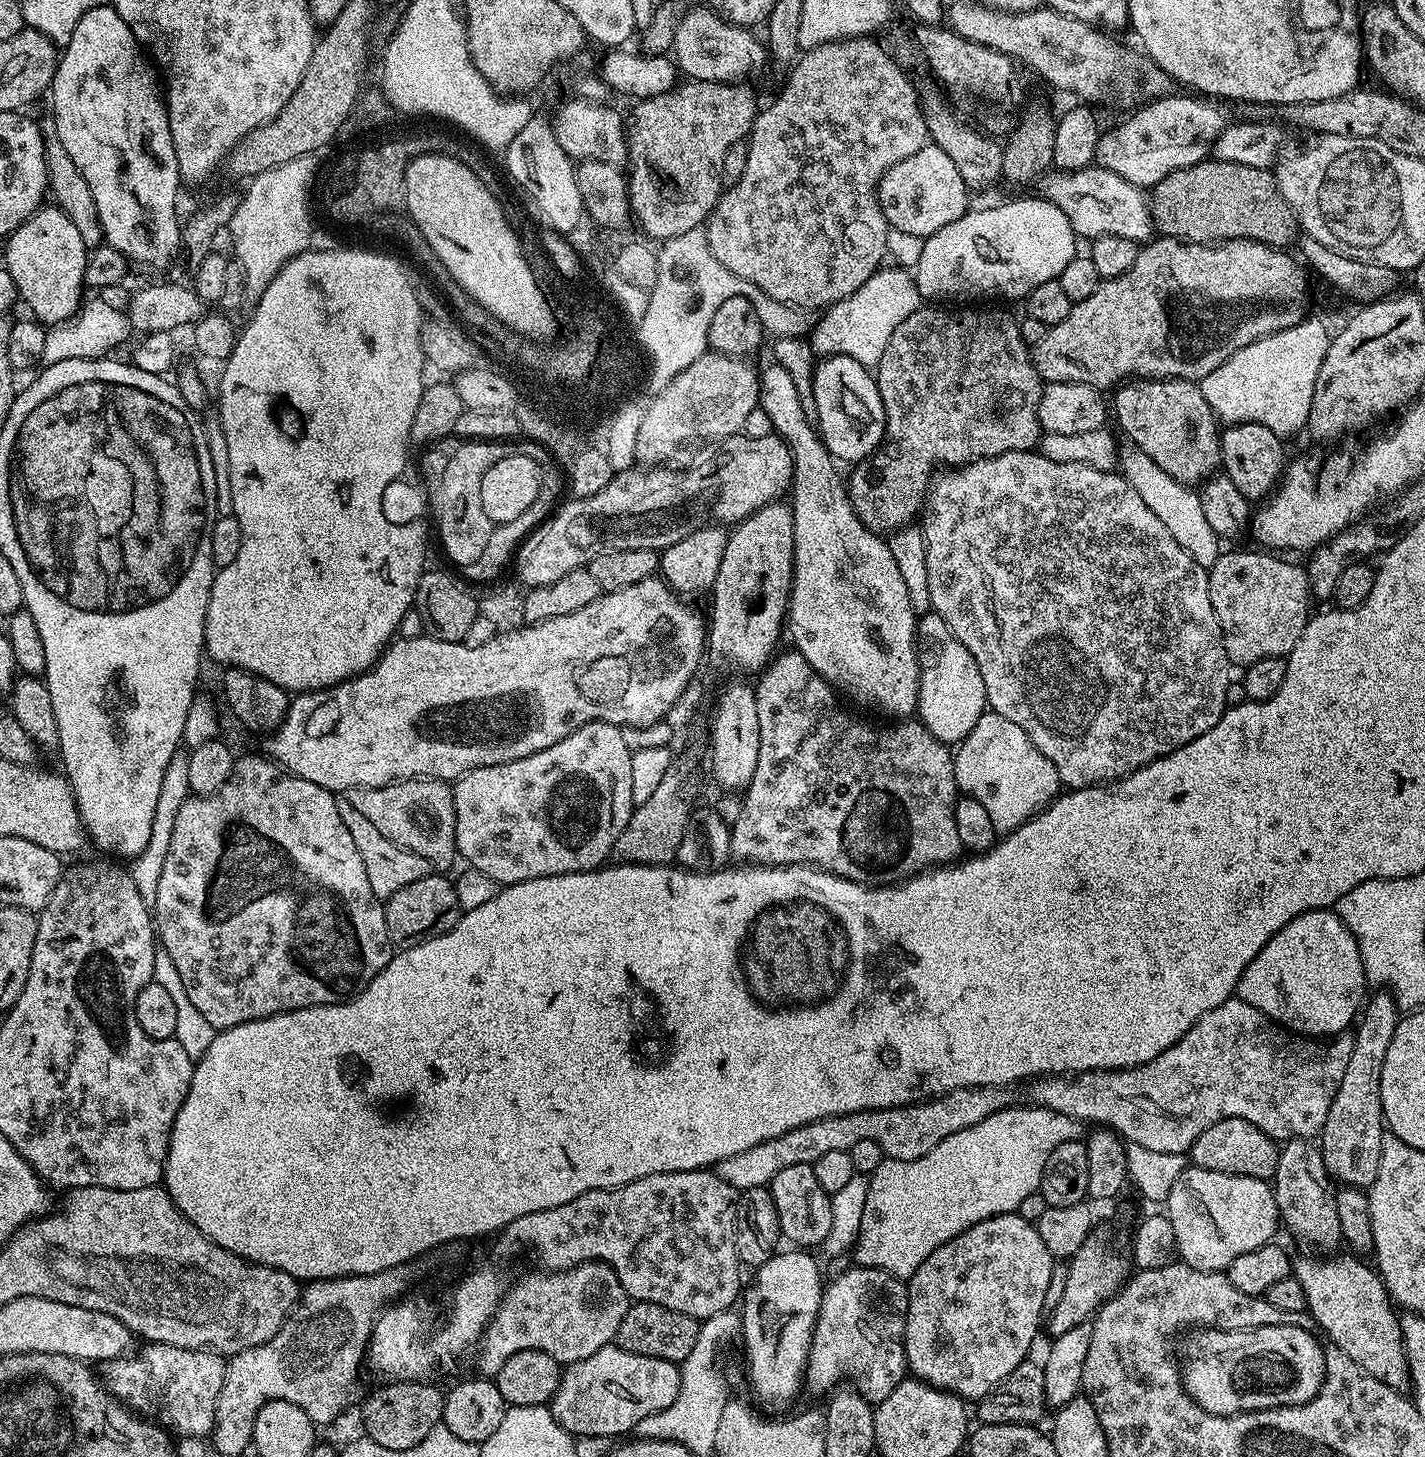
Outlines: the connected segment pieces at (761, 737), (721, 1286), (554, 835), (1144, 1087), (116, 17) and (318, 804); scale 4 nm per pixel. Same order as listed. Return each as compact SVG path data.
M795 650L784 652L781 656L773 655L759 673L758 679L760 681L755 681L754 684L758 708L758 766L754 766L754 778L743 793L745 796L740 804L740 813L737 814L736 821L733 819L730 824L732 837L729 853L733 861L743 862L748 866L810 864L847 880L856 880L859 884L872 884L879 880L899 882L909 876L915 876L917 872L923 872L925 868L943 866L955 861L961 855L962 845L958 838L958 826L954 822L953 810L958 795L954 774L954 752L949 745L930 734L928 727L916 718L884 722L888 723L884 725L859 720L854 713L847 712L840 705L841 697L834 691L833 685L822 679L812 669L810 662L806 662L806 658L802 658L802 654Z
M697 1170L695 1172L663 1172L662 1174L650 1174L646 1178L638 1178L629 1184L623 1184L621 1188L599 1188L590 1190L574 1202L566 1202L562 1206L554 1206L550 1210L538 1210L534 1214L526 1214L514 1222L510 1222L507 1228L503 1229L502 1237L512 1248L529 1248L538 1259L541 1260L543 1267L548 1270L563 1270L573 1268L576 1264L584 1264L587 1260L601 1260L603 1264L608 1264L614 1270L618 1282L622 1282L622 1290L633 1301L645 1300L658 1306L666 1306L670 1310L678 1310L682 1314L690 1314L697 1320L703 1322L719 1312L729 1311L732 1304L737 1303L738 1297L742 1292L740 1284L740 1271L742 1265L738 1258L736 1249L736 1198L738 1190L730 1186L714 1170Z
M595 720L592 724L582 726L562 742L554 742L554 746L546 746L546 750L538 750L538 754L530 754L526 758L511 760L498 766L482 766L471 768L465 776L452 784L452 797L454 798L454 814L456 815L456 850L461 861L469 868L477 868L482 874L494 878L497 885L507 886L526 882L534 878L550 878L562 874L574 874L575 872L591 872L592 869L601 867L604 859L612 856L614 842L618 842L618 834L626 830L626 826L632 817L632 795L630 794L630 758L633 749L628 748L622 742L620 728L615 724L607 724L601 720Z
M1233 998L1214 1006L1214 1010L1206 1010L1158 1058L1137 1068L1041 1076L1027 1085L1028 1096L1033 1105L1053 1108L1081 1122L1093 1120L1093 1125L1112 1129L1129 1144L1175 1156L1187 1153L1198 1134L1214 1126L1214 1122L1222 1122L1222 1118L1242 1118L1277 1142L1316 1138L1324 1128L1326 1114L1330 1114L1330 1102L1334 1102L1334 1094L1342 1086L1351 1049L1351 1035L1324 1039L1293 1034L1254 1010L1254 1006Z
M101 2L78 18L70 42L63 45L56 61L51 96L50 116L56 121L56 133L70 158L74 158L78 170L82 170L82 178L86 178L90 185L106 243L117 248L133 265L166 267L181 247L182 227L181 217L176 217L176 195L182 181L178 158L174 154L174 138L170 138L166 96L157 69L150 63L130 26L126 26L124 19L112 9L111 3Z
M267 755L244 756L235 761L232 765L232 773L228 781L220 787L217 792L211 792L209 796L189 795L186 802L182 802L182 810L178 810L178 818L174 818L174 834L170 834L170 850L166 850L166 863L162 865L162 878L158 878L158 894L154 905L154 927L158 937L159 947L166 954L170 954L174 967L178 969L178 974L182 974L182 986L186 986L186 998L190 998L190 1003L202 1013L202 1018L210 1022L217 1030L233 1028L246 1022L261 1020L267 1016L276 1016L280 1012L293 1012L299 1008L313 1008L323 1004L338 1004L341 1000L347 1000L356 995L361 988L371 982L376 975L392 961L394 955L394 945L386 930L386 918L384 917L384 904L370 890L370 878L366 878L366 866L362 862L362 854L358 854L358 846L354 846L354 838L350 838L350 830L346 822L342 822L342 814L338 814L336 796L328 788L318 786L314 782L306 782L306 778L298 778L293 772L288 772L281 768L275 760Z

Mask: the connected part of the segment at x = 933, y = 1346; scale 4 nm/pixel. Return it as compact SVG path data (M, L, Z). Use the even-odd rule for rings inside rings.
M1007 1212L994 1218L986 1218L974 1226L970 1226L964 1232L958 1233L954 1238L950 1238L950 1242L938 1246L938 1250L934 1250L934 1254L930 1254L930 1258L926 1258L926 1262L922 1262L922 1266L918 1266L918 1270L914 1270L914 1274L906 1282L908 1313L904 1331L904 1349L906 1350L908 1372L917 1380L924 1380L927 1384L932 1384L944 1392L953 1392L955 1396L965 1402L979 1402L986 1394L990 1394L990 1390L994 1390L994 1386L998 1386L998 1382L1002 1382L1002 1378L1006 1378L1006 1374L1010 1374L1010 1370L1014 1370L1014 1366L1029 1359L1031 1352L1028 1351L1031 1350L1032 1343L1036 1340L1036 1331L1039 1328L1041 1331L1042 1328L1042 1317L1046 1312L1044 1306L1046 1286L1050 1286L1053 1263L1054 1258L1050 1254L1050 1250L1046 1250L1042 1238L1038 1238L1035 1223L1018 1216L1016 1212Z

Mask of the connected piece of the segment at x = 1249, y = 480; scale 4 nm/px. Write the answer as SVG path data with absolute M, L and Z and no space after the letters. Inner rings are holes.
M1258 422L1230 424L1220 434L1220 463L1223 475L1238 486L1238 490L1250 502L1260 502L1275 489L1285 467L1285 441L1270 426Z

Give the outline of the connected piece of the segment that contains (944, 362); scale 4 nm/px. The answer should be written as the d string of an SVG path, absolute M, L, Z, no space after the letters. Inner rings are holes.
M920 307L917 312L910 314L910 318L906 318L906 322L902 322L902 326L898 326L898 330L894 330L894 334L890 334L890 342L886 346L882 358L875 366L874 375L878 386L878 394L882 398L882 406L884 407L882 417L884 438L880 441L880 445L876 447L876 451L867 456L865 460L859 461L853 467L856 469L849 476L847 473L846 476L846 489L854 514L858 514L860 521L872 532L892 534L897 529L907 529L913 523L911 520L916 515L919 517L925 507L928 485L938 466L959 466L968 464L972 460L981 460L987 456L997 456L1003 452L1026 452L1037 447L1042 435L1038 414L1036 413L1042 391L1042 381L1032 361L1029 345L1024 343L1020 333L1017 317L1012 317L1010 313L1003 312L1000 308Z

